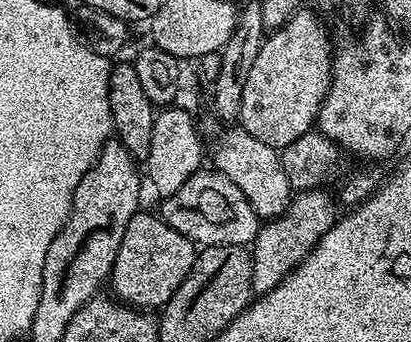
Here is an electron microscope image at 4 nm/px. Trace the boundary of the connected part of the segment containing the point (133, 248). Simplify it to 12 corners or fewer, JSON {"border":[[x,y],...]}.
{"border":[[138,210],[115,257],[112,294],[160,309],[198,248]]}

